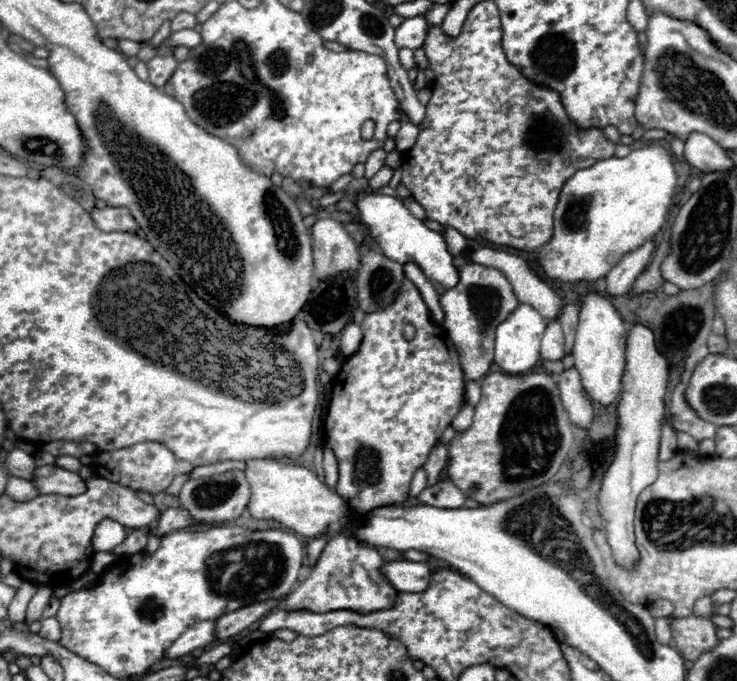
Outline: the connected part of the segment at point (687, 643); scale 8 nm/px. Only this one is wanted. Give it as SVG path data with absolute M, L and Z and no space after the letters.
M680 617L670 623L672 639L680 655L688 661L696 661L704 651L712 649L718 643L716 627L708 617Z

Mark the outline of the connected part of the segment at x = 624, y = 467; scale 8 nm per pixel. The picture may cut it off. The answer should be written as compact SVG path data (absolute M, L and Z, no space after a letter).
M634 325L626 343L626 373L624 389L618 403L618 431L616 431L616 457L604 475L600 489L600 515L608 533L614 559L622 567L632 567L638 561L634 545L634 507L642 489L652 485L658 477L658 445L662 417L666 415L664 395L668 383L668 363L654 347L654 335L644 325Z

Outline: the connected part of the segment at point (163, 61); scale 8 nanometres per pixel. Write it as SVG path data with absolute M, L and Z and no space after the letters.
M172 53L170 55L156 55L154 59L148 61L150 83L156 85L156 87L164 87L164 83L172 77L176 67L178 67L178 61Z

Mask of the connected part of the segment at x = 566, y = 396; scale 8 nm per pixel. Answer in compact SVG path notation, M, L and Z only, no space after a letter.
M576 369L564 371L560 375L558 387L560 387L562 405L564 405L570 421L576 427L588 429L592 425L592 419L594 419L594 407L592 407L592 401L588 399L588 395L586 395L586 391L582 387L578 371Z

